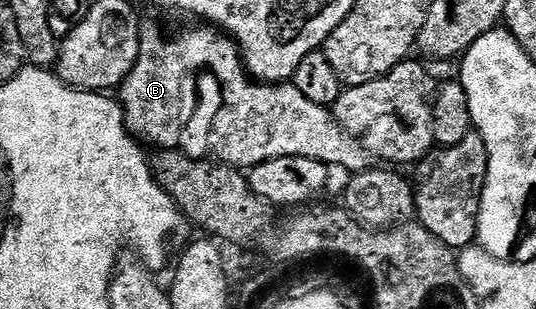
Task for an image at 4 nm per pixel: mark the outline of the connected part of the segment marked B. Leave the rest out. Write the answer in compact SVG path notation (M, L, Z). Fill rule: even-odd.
M140 23L139 26L139 53L137 62L133 70L123 79L123 83L117 89L117 99L123 106L123 122L127 125L128 132L132 137L140 138L144 136L147 140L155 140L155 148L159 150L178 150L196 158L210 158L225 164L233 164L240 170L250 170L258 166L261 162L269 162L273 158L285 158L286 156L300 156L301 158L313 158L317 162L330 166L332 169L344 168L347 174L364 172L372 167L373 157L369 150L357 138L353 138L343 129L333 115L330 107L309 102L301 90L295 88L294 83L284 82L282 84L264 84L252 78L247 69L243 67L243 57L239 54L239 46L227 35L226 32L214 26L195 26L188 32L183 32L180 36L175 36L172 40L167 40L167 36L155 24Z

